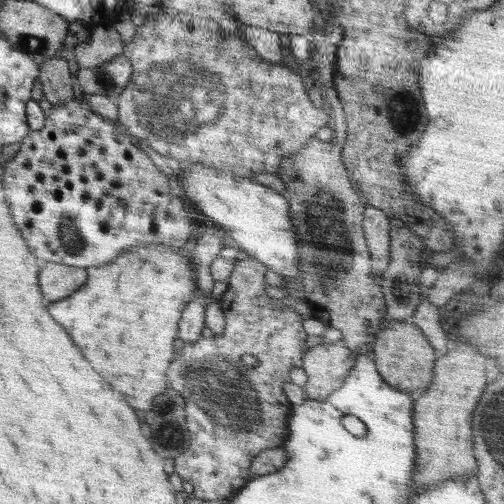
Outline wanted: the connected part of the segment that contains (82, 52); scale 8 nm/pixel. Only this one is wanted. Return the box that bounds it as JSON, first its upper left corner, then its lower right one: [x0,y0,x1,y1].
[75,26,123,68]

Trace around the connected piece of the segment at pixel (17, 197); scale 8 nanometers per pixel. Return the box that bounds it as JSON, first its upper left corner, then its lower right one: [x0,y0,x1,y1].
[2,98,192,269]

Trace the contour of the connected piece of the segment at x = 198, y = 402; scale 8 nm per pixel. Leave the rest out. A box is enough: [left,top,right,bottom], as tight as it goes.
[166,255,308,501]

